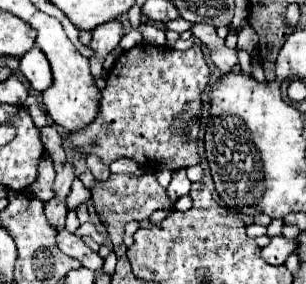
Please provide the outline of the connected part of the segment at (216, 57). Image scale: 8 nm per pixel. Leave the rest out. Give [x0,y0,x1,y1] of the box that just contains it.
[192,25,238,75]

